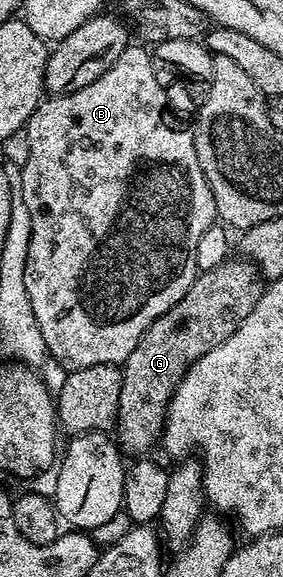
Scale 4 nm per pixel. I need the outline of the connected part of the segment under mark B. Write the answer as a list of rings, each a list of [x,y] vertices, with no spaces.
[[[125,47],[123,53],[119,53],[119,61],[115,61],[115,65],[111,65],[103,77],[91,81],[91,85],[83,85],[83,89],[67,91],[64,95],[42,98],[27,124],[31,154],[19,168],[19,190],[23,193],[27,213],[31,213],[31,245],[27,245],[27,269],[23,269],[23,285],[27,285],[27,297],[31,297],[31,309],[35,309],[35,321],[39,321],[46,352],[69,371],[83,369],[87,365],[124,365],[127,357],[131,357],[131,349],[139,345],[139,337],[143,337],[145,330],[156,319],[163,317],[171,305],[182,299],[187,289],[191,289],[199,274],[195,265],[195,245],[199,245],[199,237],[203,237],[203,233],[207,233],[207,229],[218,222],[215,197],[207,185],[207,177],[203,177],[203,169],[199,169],[192,130],[185,128],[184,131],[180,117],[173,115],[169,99],[157,80],[158,68],[154,56],[150,52],[148,55],[144,51],[146,48],[141,47]]]

